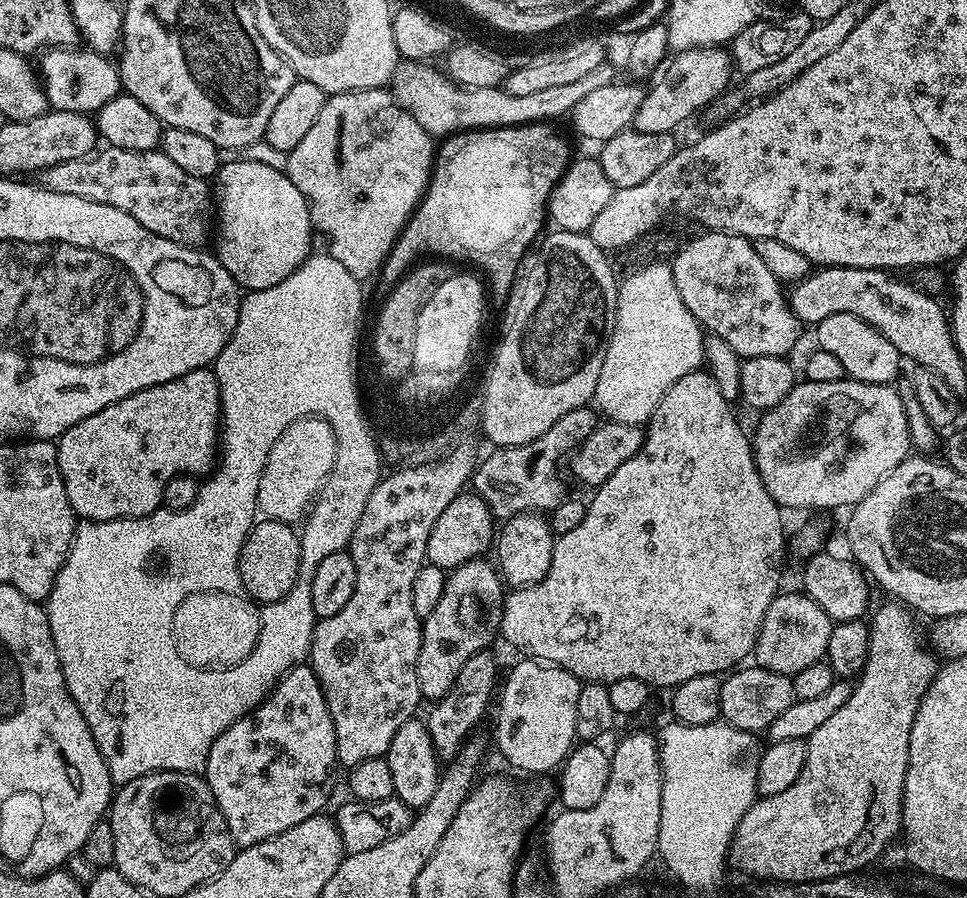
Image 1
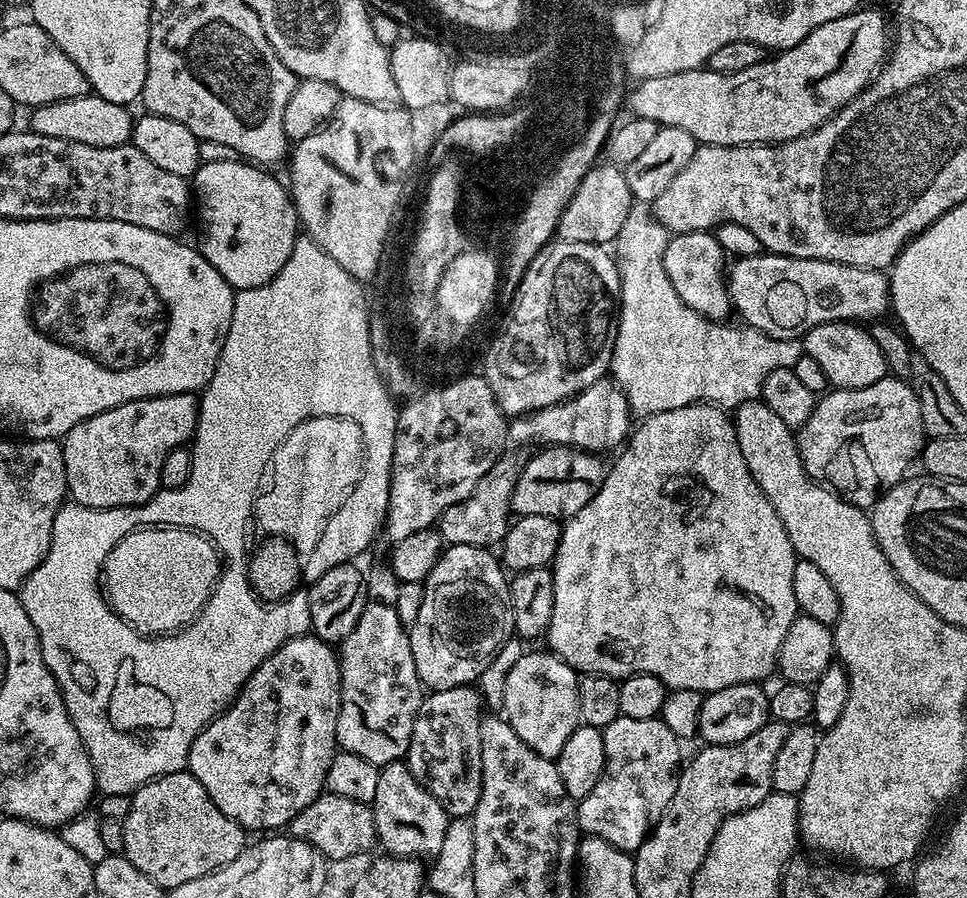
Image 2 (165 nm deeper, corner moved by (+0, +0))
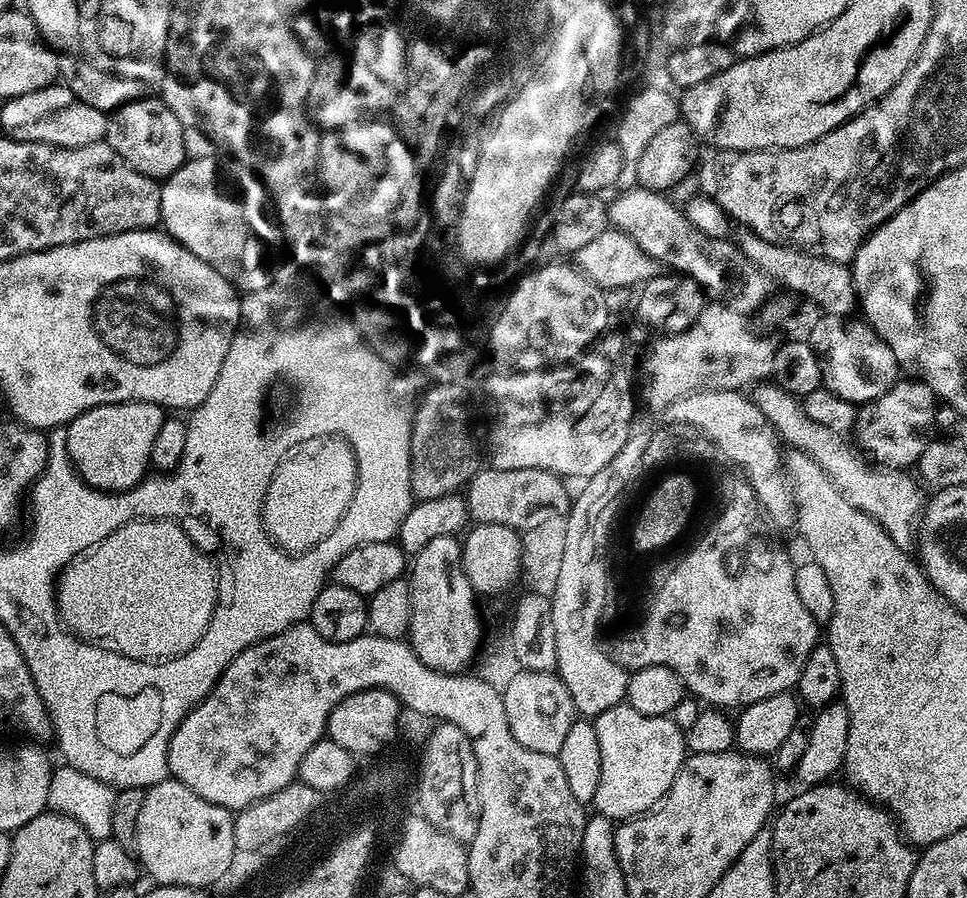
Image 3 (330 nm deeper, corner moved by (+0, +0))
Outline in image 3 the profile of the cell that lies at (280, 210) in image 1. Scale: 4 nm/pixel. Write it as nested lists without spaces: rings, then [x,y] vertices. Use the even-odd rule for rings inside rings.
[[[212,156],[192,159],[185,159],[184,165],[163,181],[163,231],[186,250],[198,254],[202,262],[214,266],[241,293],[270,286],[277,267],[276,255],[282,252],[282,233],[270,215],[264,185],[256,173],[235,162],[219,164]]]

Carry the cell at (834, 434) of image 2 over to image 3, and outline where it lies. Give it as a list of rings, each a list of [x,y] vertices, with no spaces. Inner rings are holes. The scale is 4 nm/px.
[[[901,379],[889,392],[882,394],[882,398],[871,400],[857,411],[855,443],[877,465],[897,470],[911,469],[919,460],[922,450],[926,450],[936,423],[937,407],[938,398],[930,386],[920,380]]]

